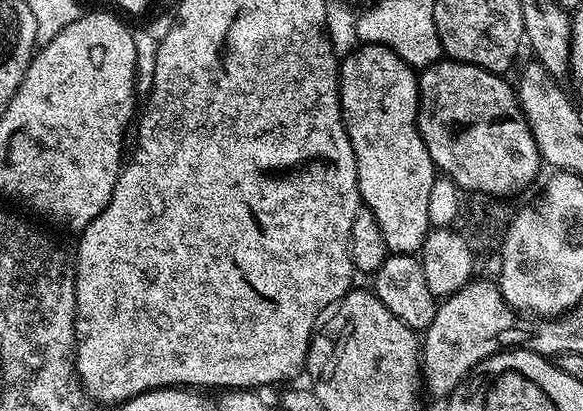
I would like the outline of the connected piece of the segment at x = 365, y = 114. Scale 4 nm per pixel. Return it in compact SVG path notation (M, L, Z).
M363 44L346 59L339 68L339 106L343 110L343 123L353 148L359 177L359 197L362 205L373 212L377 224L381 224L381 236L385 236L388 251L393 254L418 255L427 233L432 229L429 220L429 191L437 177L435 162L421 140L417 124L419 115L419 79L406 60L388 46Z

